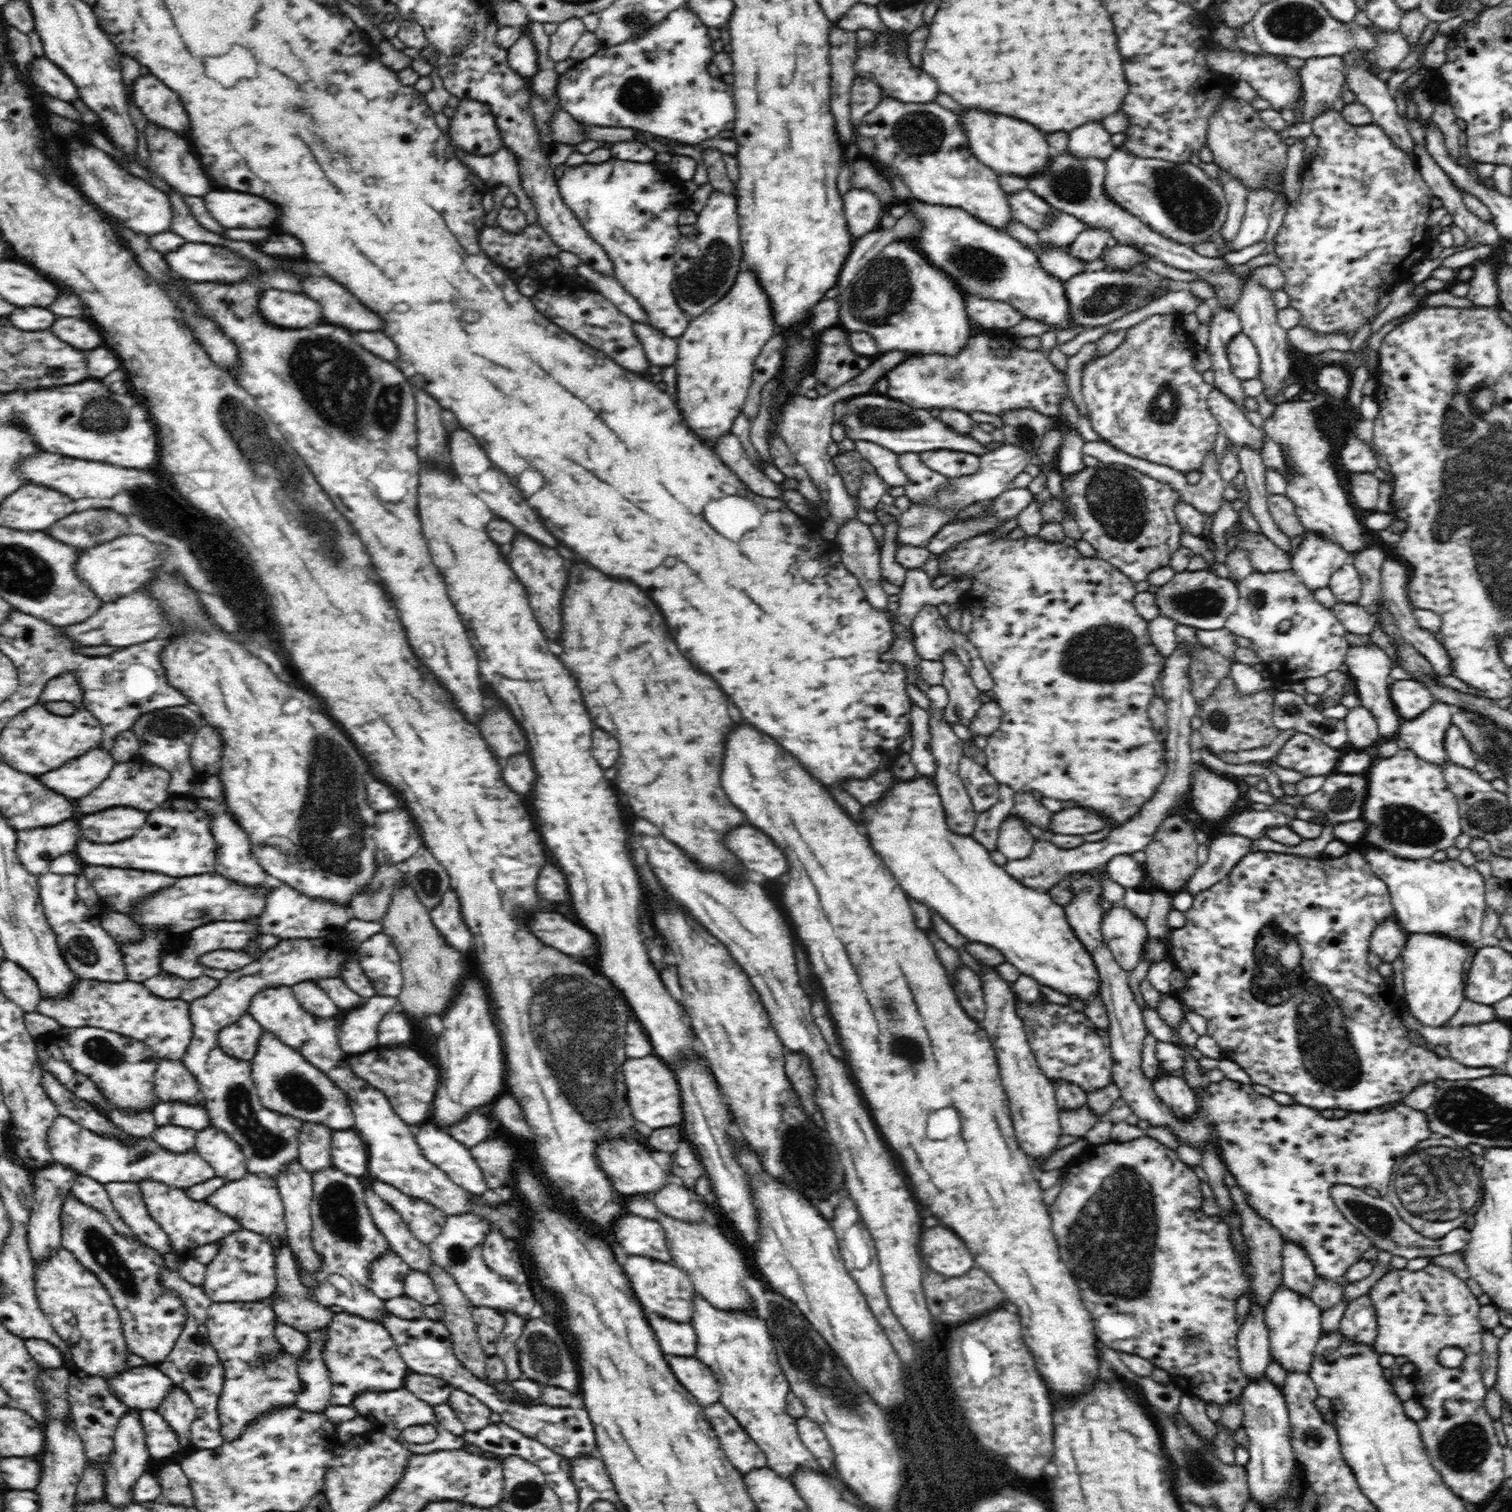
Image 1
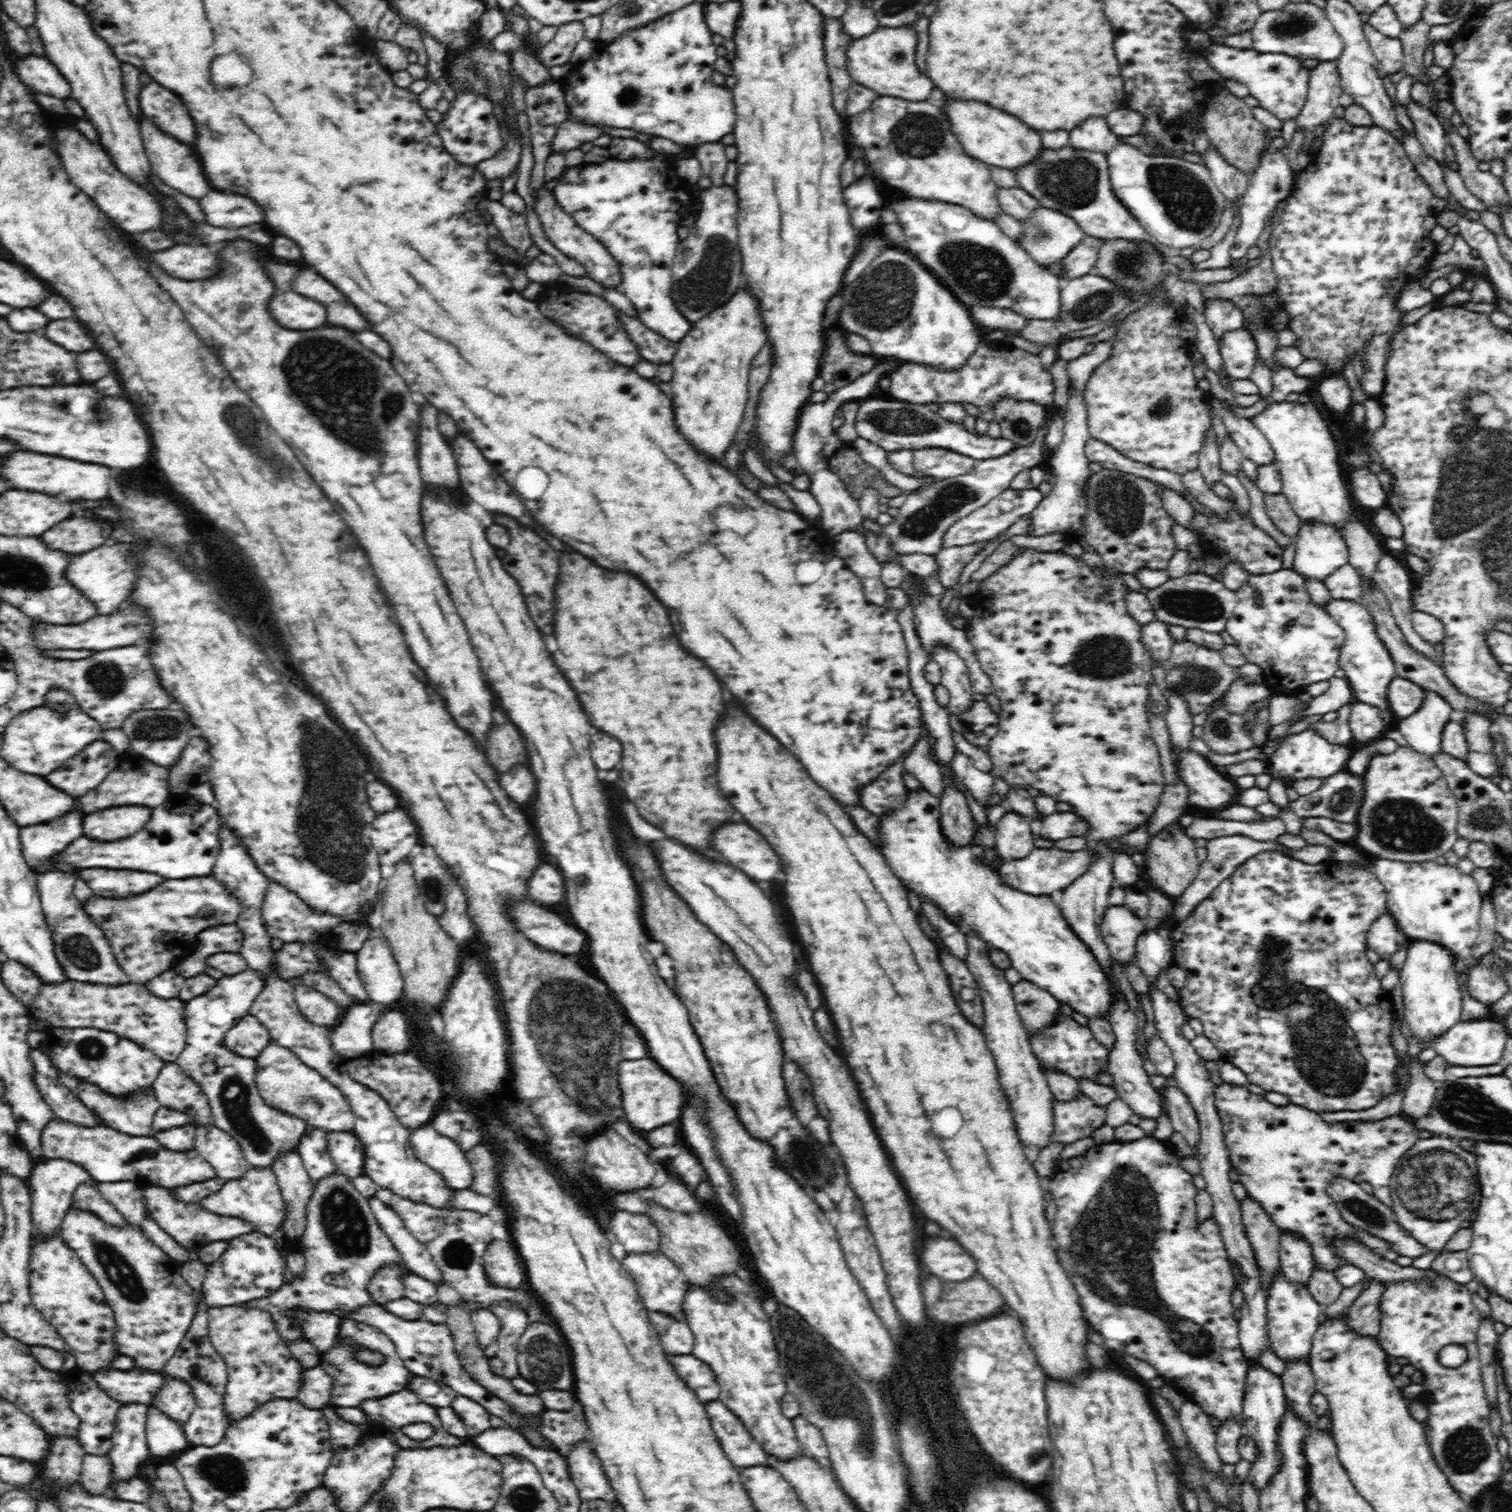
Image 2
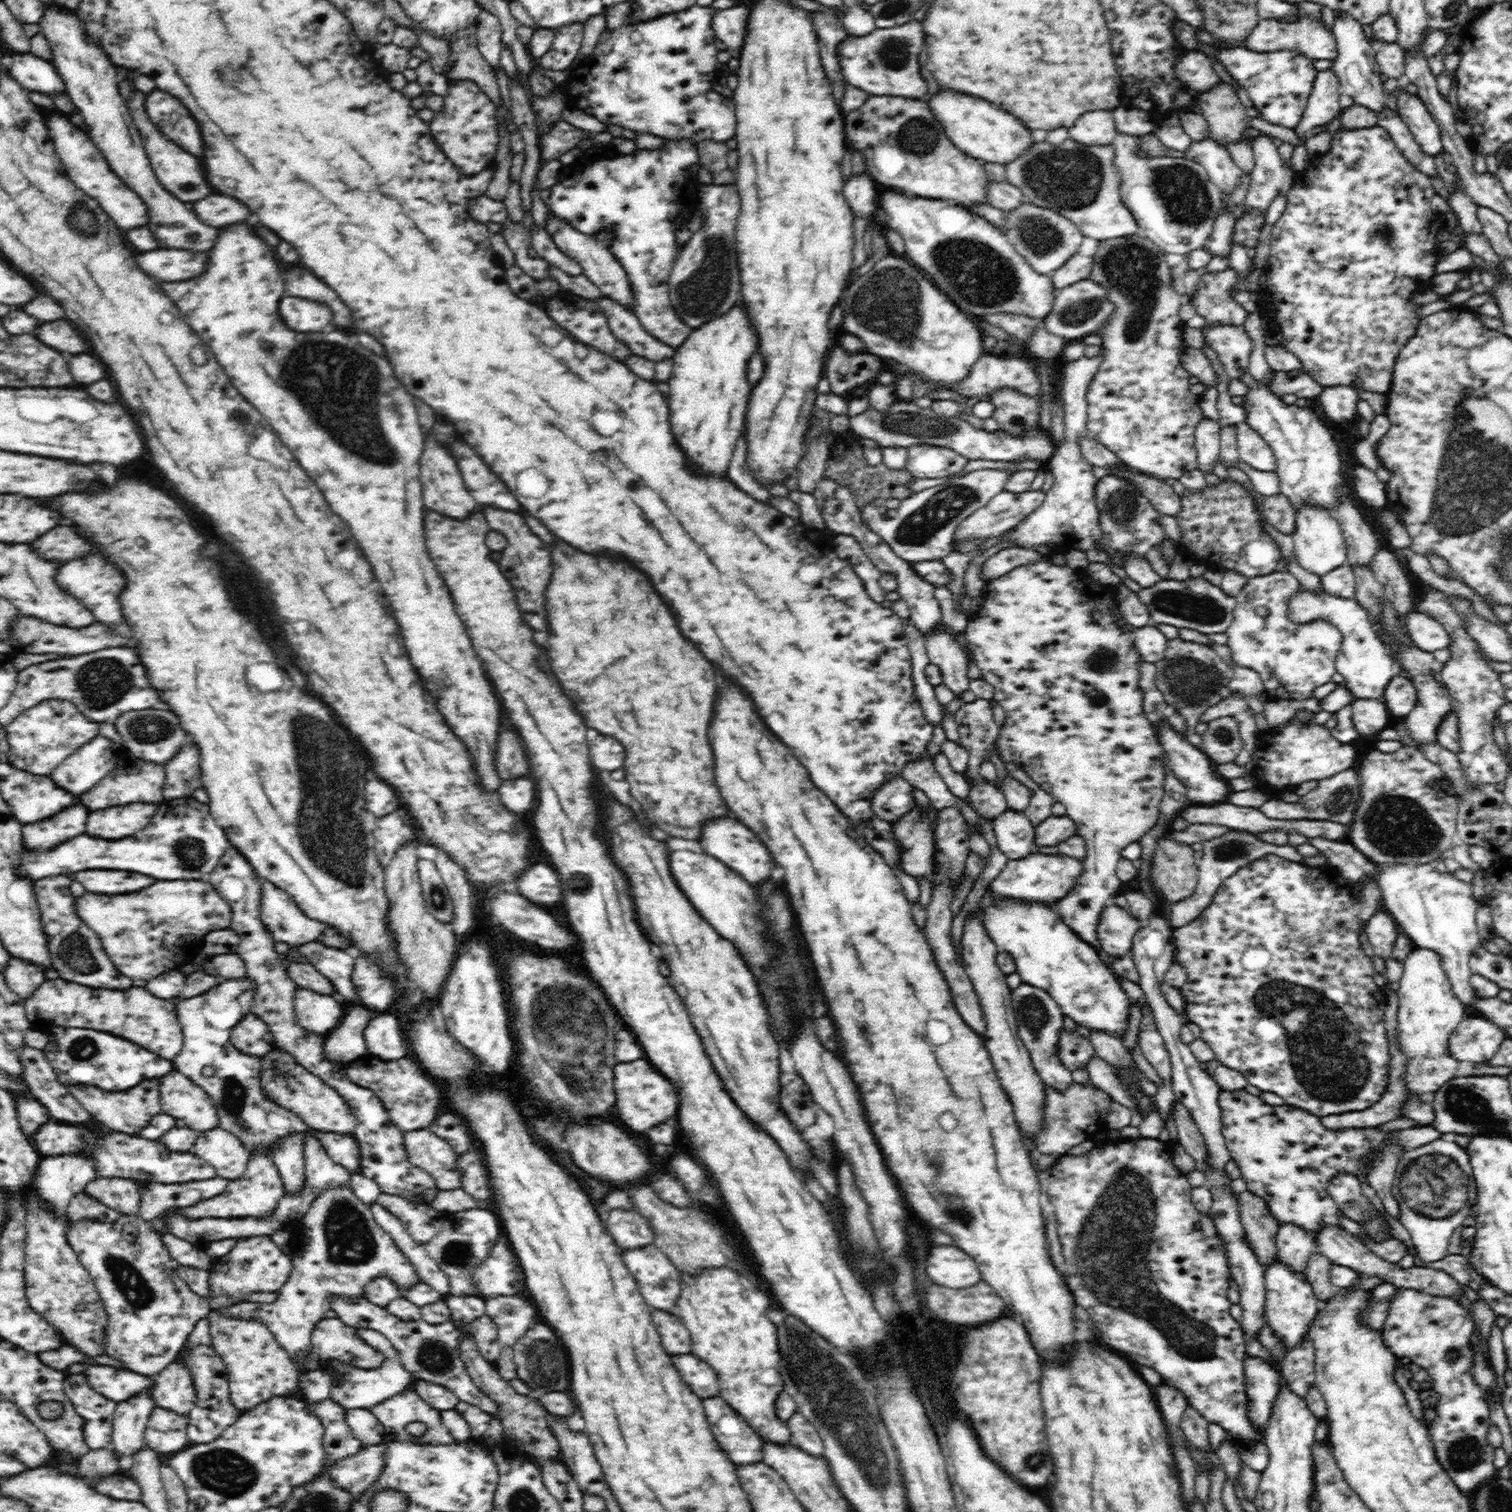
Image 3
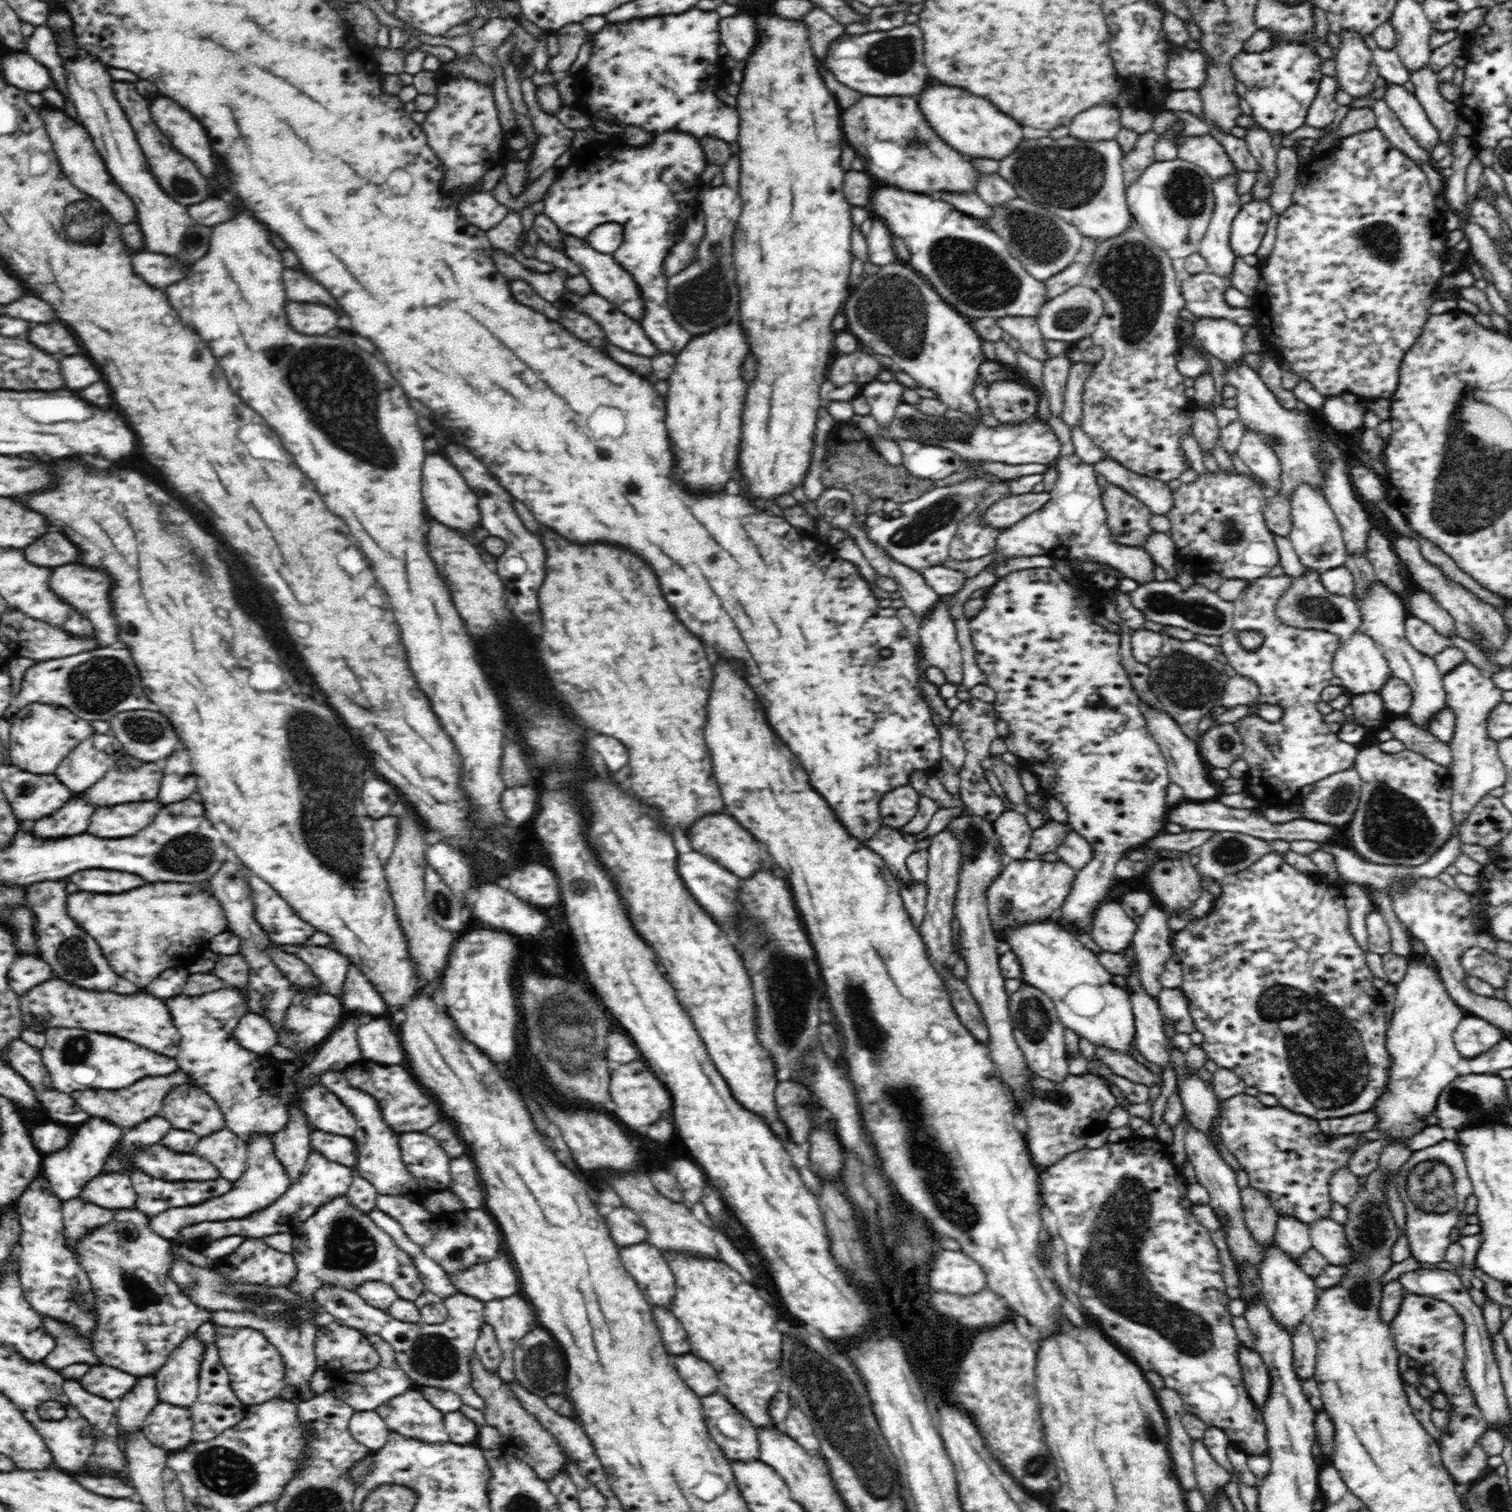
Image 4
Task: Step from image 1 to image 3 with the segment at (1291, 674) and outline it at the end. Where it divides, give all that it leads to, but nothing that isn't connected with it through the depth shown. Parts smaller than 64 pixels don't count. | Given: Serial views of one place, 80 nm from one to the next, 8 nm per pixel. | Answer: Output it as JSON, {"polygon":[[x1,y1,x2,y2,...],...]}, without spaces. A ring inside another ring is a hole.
{"polygon":[[1274,571,1250,578,1235,596,1234,620,1225,632,1233,664,1258,672,1270,701,1312,698,1316,688,1336,674,1335,660,1344,645,1342,633,1324,618,1298,624,1287,615,1289,598,1302,592,1300,581,1288,571]]}

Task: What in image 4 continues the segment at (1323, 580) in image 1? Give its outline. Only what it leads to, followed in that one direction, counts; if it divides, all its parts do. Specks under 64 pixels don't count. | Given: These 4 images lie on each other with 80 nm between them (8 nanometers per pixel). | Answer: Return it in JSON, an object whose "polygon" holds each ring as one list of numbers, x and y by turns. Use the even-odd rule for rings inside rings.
{"polygon":[[1302,484,1288,495,1288,499,1292,506,1292,528,1287,537,1301,563,1306,568,1318,572,1342,566,1347,555,1345,540,1323,492,1313,488,1310,484]]}

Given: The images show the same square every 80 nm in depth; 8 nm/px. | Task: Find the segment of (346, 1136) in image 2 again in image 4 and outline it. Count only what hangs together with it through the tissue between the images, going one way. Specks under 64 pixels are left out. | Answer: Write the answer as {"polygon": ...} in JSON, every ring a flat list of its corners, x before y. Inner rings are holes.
{"polygon":[[312,1129,310,1147,311,1150,317,1150,326,1158,329,1158,332,1163,355,1167,358,1150,351,1137]]}

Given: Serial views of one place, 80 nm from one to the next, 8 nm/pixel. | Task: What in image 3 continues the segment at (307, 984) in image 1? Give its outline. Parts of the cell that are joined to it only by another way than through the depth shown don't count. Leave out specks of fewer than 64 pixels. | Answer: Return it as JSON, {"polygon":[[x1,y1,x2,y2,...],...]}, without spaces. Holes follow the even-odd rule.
{"polygon":[[298,988,294,1002,295,1021,308,1032,327,1035,340,1024,346,1006,332,996]]}

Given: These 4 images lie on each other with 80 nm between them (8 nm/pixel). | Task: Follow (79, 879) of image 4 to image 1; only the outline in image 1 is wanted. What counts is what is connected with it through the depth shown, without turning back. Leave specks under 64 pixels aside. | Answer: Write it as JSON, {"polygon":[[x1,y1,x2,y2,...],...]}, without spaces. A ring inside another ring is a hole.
{"polygon":[[88,866,84,868,84,876,98,896,112,906,112,910,124,914,128,914,138,900,174,884,174,878,166,878,162,874,108,866]]}

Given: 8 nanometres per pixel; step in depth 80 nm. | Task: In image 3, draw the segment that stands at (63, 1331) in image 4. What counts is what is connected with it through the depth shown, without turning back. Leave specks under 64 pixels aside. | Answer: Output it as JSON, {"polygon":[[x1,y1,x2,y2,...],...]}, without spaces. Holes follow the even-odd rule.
{"polygon":[[65,1340,60,1345,60,1348,46,1350,46,1352,41,1352,37,1356,44,1365,63,1372,68,1370,69,1366,74,1363,83,1363,86,1366,107,1365,116,1367,117,1369,124,1368,122,1362,116,1360,116,1358,112,1358,112,1356,106,1356,106,1354,94,1357,84,1355,84,1353,80,1352,80,1349,76,1349,76,1347,65,1342]]}

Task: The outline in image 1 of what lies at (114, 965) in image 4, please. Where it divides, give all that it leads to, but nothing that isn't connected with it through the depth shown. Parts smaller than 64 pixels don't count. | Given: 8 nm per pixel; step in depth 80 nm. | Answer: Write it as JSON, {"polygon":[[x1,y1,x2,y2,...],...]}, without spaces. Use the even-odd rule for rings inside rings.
{"polygon":[[202,874,202,876,186,876,178,878,172,886,148,896,142,900,132,914,127,914,132,921,142,927,142,940,140,942,124,942,119,944,120,952,124,956,127,977,132,982,144,982,156,974,160,974,160,950,166,948,166,944,172,940,172,936,184,936,192,928,204,926,208,922,220,920,246,920,250,916,258,916,265,907,266,892,262,888,250,886,244,888,244,884,234,884,228,878,222,878,221,874]]}

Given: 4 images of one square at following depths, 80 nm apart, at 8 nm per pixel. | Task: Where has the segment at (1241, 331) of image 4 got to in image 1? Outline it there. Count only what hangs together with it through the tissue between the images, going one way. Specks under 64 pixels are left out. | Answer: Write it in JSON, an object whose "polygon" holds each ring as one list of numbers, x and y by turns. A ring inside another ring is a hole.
{"polygon":[[1242,332,1231,338,1227,346,1227,357,1236,378,1242,381,1258,378,1261,371,1259,354,1248,335]]}

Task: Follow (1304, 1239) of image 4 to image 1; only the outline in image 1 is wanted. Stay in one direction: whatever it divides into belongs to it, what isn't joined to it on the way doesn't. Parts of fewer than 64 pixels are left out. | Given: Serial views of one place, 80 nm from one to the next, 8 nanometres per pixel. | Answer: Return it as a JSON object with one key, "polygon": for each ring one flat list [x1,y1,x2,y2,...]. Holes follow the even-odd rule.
{"polygon":[[1284,1241,1283,1249,1283,1284,1295,1293,1309,1297,1311,1288,1317,1283,1317,1274,1306,1249,1298,1243]]}

